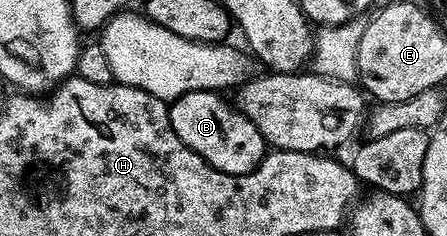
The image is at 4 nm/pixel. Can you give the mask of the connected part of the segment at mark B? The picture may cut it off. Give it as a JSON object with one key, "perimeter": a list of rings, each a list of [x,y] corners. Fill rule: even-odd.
{"perimeter":[[[190,91],[174,100],[169,107],[173,133],[177,133],[177,137],[181,137],[183,144],[193,149],[193,153],[197,153],[206,163],[213,165],[219,171],[230,175],[244,175],[252,171],[254,167],[258,167],[265,154],[265,144],[257,125],[253,125],[249,117],[239,112],[238,106],[231,104],[230,107],[223,98],[222,94],[214,91]]]}

